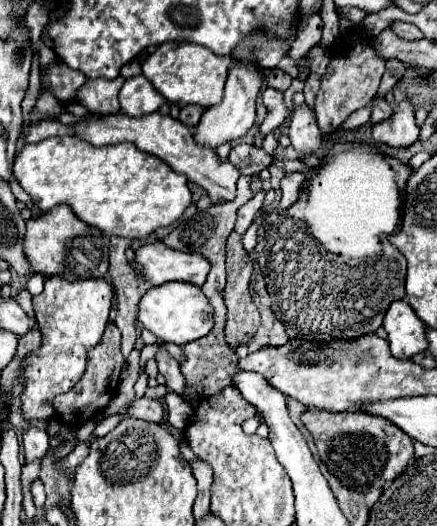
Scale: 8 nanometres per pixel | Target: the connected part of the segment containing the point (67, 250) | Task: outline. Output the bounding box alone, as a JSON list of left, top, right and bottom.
[25,205,109,279]

